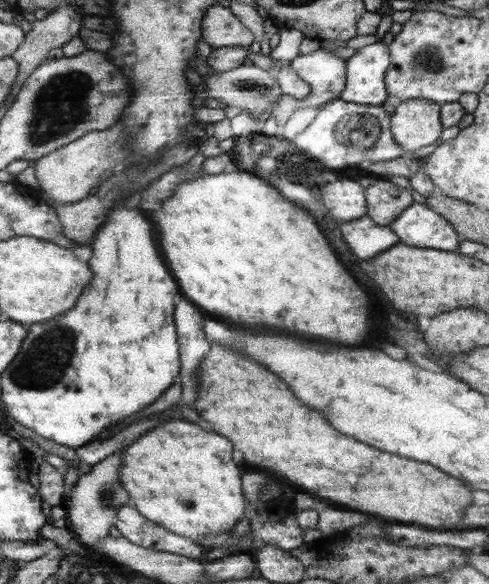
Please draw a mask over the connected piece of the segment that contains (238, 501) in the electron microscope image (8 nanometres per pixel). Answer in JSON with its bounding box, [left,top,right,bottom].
[120,417,247,542]

